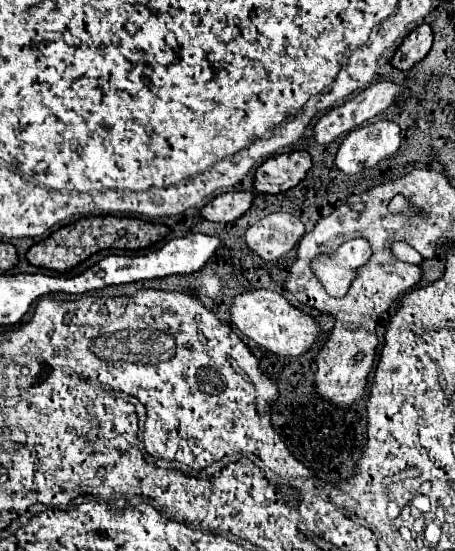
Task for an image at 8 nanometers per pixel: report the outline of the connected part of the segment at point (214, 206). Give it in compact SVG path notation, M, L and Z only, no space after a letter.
M228 192L216 196L212 202L208 202L200 216L210 222L232 222L240 218L252 204L250 192Z

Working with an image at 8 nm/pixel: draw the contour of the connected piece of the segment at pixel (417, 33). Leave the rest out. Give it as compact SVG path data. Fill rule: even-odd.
M420 24L404 38L404 42L394 52L392 66L402 72L410 70L416 62L420 62L428 54L430 48L432 48L432 28L428 24Z

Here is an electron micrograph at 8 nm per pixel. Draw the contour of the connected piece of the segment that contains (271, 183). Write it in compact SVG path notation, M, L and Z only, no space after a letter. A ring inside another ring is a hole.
M288 152L268 158L254 176L254 190L260 194L280 194L296 186L310 170L308 152Z

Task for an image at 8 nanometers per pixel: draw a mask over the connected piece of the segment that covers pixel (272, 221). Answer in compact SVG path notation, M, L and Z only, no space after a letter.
M276 212L252 224L246 230L244 240L254 254L258 254L266 262L272 262L278 260L282 254L290 252L298 244L302 234L304 224L298 218Z

